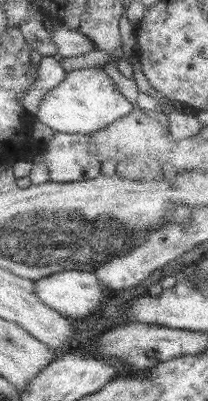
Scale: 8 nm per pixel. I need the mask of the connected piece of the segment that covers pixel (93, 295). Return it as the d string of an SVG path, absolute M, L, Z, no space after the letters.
M84 269L56 272L37 281L37 293L44 304L64 317L88 318L102 308L105 286L95 272Z

